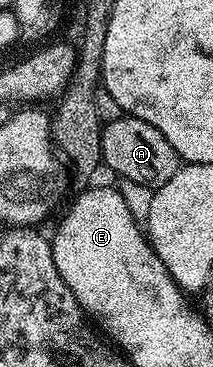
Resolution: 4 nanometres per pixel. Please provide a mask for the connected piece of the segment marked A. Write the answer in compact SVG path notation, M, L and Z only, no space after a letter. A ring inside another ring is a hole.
M118 114L115 120L107 119L102 125L102 164L110 167L116 177L132 179L151 189L164 186L180 167L176 150L172 150L168 138L156 126L148 126L148 122L125 114Z

